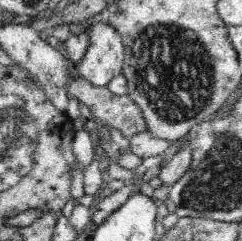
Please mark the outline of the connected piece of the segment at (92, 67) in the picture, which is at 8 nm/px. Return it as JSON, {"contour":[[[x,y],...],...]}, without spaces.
{"contour":[[[105,18],[86,25],[84,32],[88,33],[88,48],[74,69],[91,84],[108,86],[124,66],[122,38]]]}

